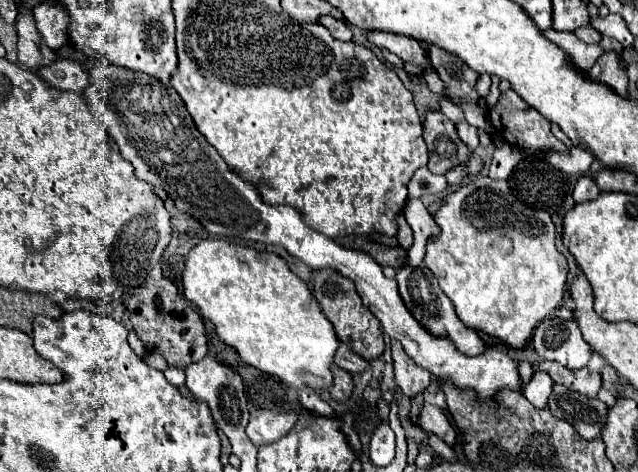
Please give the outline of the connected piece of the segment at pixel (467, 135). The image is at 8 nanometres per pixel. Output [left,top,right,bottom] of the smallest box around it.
[456,120,480,150]

